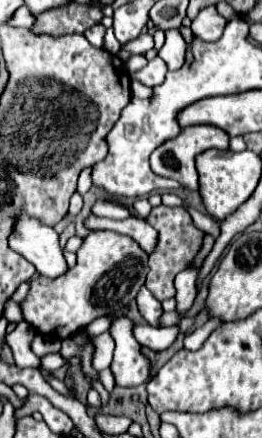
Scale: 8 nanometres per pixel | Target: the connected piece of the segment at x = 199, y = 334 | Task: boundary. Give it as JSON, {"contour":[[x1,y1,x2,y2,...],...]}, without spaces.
{"contour":[[208,320,204,326,200,326,198,330,194,330,192,334,188,334,186,338,184,338,184,348,186,350,198,350,202,344,204,344,204,340,212,334,212,330,214,328,218,328,220,326,220,322,218,320]]}

